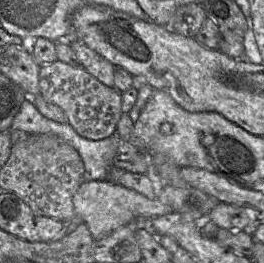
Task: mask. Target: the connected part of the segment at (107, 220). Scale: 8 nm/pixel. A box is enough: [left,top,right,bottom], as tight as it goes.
[72,180,172,240]

